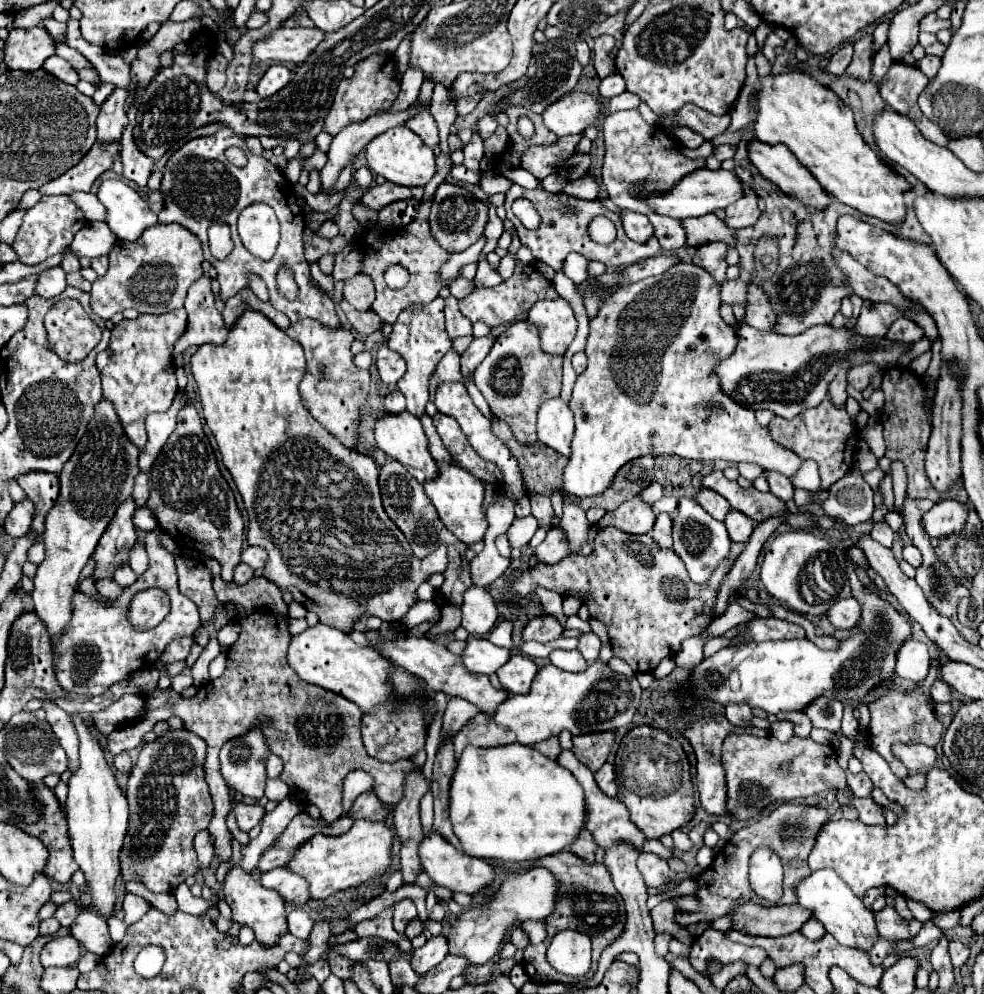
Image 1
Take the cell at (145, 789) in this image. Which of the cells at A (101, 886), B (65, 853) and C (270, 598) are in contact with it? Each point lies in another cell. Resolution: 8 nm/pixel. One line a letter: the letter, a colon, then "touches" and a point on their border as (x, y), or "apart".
A: touches (124, 838)
B: apart
C: touches (204, 771)

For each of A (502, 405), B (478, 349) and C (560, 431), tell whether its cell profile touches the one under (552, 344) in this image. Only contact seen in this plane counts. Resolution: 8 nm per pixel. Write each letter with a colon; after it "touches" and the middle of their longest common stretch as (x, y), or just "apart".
A: touches (540, 339)
B: apart
C: apart

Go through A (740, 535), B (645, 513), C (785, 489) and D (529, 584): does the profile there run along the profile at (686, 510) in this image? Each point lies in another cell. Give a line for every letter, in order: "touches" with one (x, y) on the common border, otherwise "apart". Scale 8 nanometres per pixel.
A: touches (727, 533)
B: apart
C: apart
D: touches (687, 572)

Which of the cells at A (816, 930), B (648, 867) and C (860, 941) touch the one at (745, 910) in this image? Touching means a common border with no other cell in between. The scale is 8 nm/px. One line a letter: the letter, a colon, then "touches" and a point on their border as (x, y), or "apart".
A: touches (804, 923)
B: apart
C: touches (806, 908)

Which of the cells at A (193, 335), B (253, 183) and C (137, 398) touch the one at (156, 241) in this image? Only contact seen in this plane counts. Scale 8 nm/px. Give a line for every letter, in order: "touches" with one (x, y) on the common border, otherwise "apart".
A: touches (190, 287)
B: touches (189, 231)
C: touches (161, 313)

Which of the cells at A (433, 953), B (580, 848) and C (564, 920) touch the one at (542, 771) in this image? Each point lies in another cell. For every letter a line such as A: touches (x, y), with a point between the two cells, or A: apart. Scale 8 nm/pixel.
A: apart
B: touches (575, 838)
C: touches (545, 856)

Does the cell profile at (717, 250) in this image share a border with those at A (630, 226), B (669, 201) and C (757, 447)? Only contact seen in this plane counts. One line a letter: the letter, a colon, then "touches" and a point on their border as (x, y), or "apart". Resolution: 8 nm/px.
A: apart
B: apart
C: touches (707, 271)

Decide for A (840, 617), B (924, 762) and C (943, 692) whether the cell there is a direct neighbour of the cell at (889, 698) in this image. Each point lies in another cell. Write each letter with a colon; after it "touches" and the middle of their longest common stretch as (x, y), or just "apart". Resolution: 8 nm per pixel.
A: apart
B: touches (907, 743)
C: touches (930, 700)

